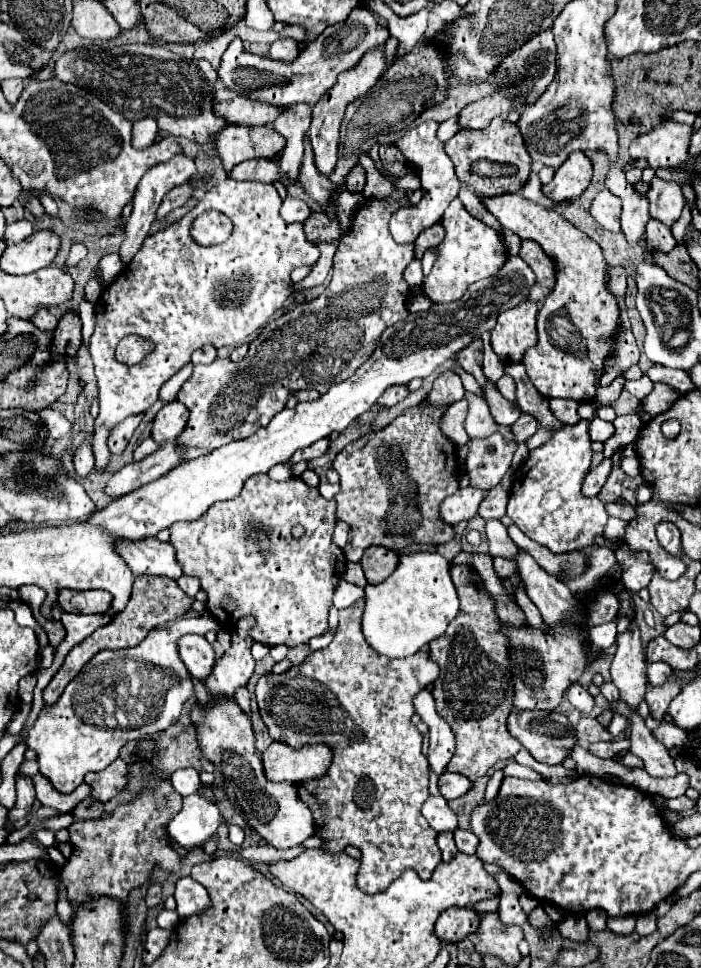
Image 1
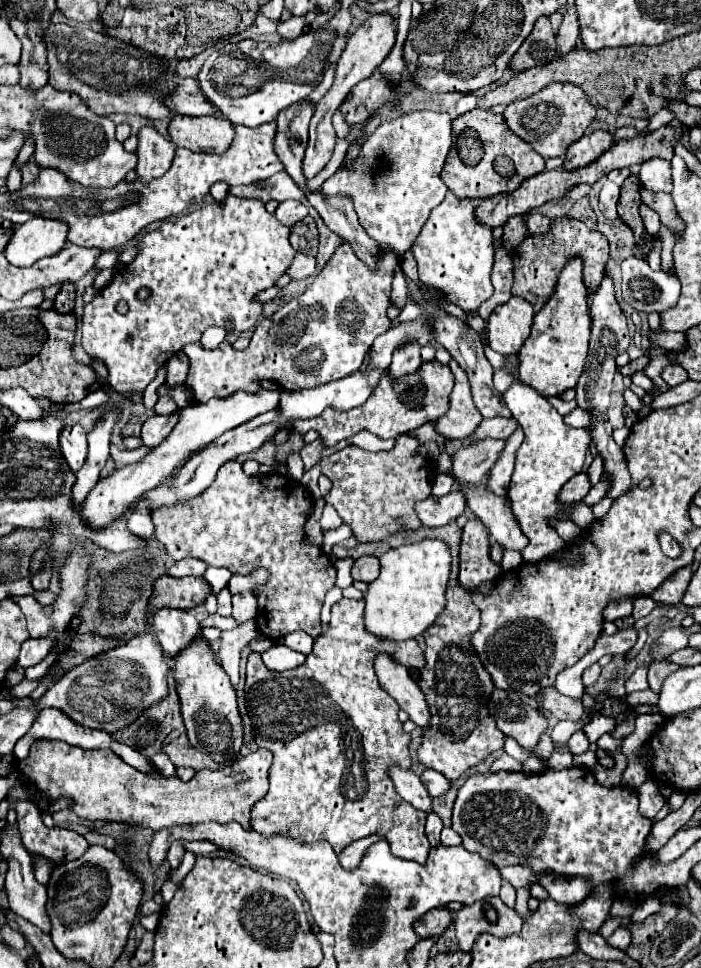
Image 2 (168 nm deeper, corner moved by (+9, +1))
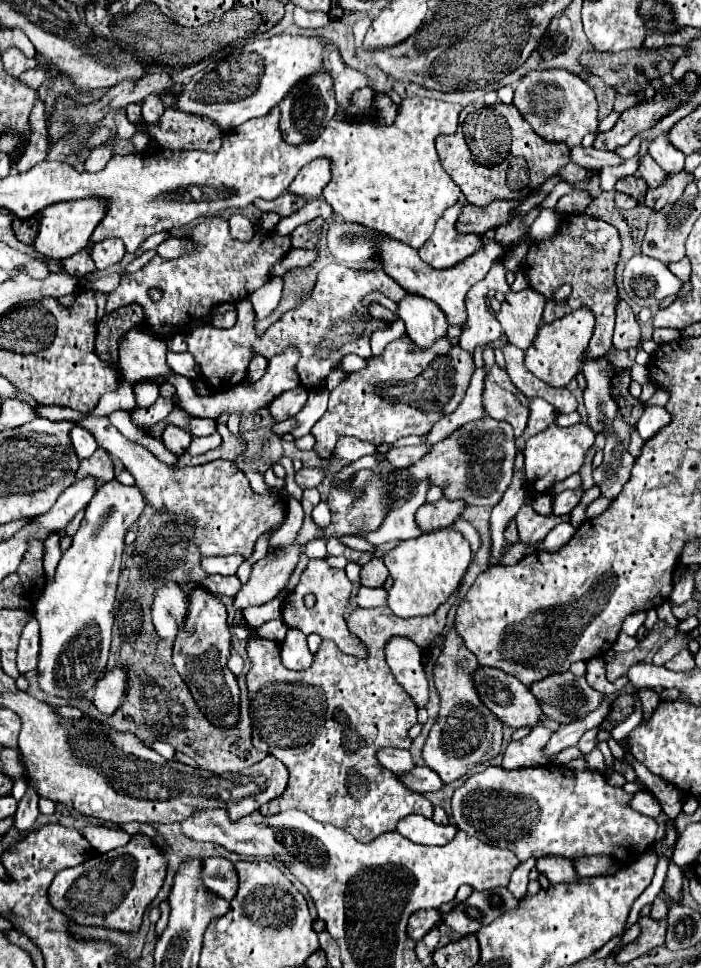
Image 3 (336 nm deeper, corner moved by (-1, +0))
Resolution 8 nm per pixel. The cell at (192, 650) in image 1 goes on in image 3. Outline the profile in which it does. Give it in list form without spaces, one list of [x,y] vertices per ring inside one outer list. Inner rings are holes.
[[[164,582],[154,592],[152,602],[152,620],[160,638],[174,640],[180,624],[184,624],[184,616],[188,612],[186,592],[176,582]]]

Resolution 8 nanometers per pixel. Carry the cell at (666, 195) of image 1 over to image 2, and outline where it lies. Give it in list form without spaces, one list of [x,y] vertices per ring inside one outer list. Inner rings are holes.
[[[650,159],[646,163],[640,165],[640,181],[642,187],[650,193],[670,193],[672,187],[672,171],[670,171],[670,163],[662,161],[662,159]]]

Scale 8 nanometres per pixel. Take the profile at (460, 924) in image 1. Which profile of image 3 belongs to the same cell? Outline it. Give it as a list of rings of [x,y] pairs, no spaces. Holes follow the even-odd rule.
[[[418,910],[418,912],[414,912],[414,914],[410,916],[410,920],[408,920],[408,936],[410,936],[414,942],[418,942],[418,940],[422,940],[422,936],[424,936],[434,924],[438,924],[440,920],[442,920],[442,916],[440,916],[438,910]]]

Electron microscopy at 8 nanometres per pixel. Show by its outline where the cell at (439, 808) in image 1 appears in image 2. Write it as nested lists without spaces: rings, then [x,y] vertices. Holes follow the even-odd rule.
[[[390,771],[390,777],[394,779],[398,795],[408,801],[412,807],[424,813],[432,813],[432,797],[428,795],[422,781],[412,771]]]

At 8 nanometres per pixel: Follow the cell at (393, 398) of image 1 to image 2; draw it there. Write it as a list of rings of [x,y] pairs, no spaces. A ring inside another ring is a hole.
[[[402,347],[402,351],[396,351],[392,355],[388,375],[392,381],[398,381],[400,377],[416,373],[418,369],[420,369],[420,347]]]

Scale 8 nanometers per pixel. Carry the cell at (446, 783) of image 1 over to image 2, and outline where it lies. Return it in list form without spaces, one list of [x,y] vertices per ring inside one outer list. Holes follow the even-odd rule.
[[[426,769],[420,779],[422,779],[426,791],[428,791],[432,797],[442,797],[442,795],[446,795],[446,791],[450,789],[450,781],[448,781],[442,773],[438,773],[438,771],[434,771],[434,769]]]

